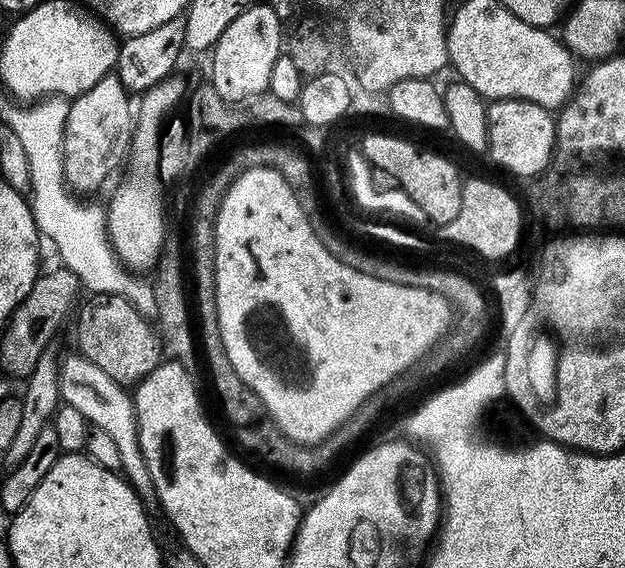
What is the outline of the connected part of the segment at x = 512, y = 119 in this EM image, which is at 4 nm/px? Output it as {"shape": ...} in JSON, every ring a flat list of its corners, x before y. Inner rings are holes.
{"shape":[[502,99,488,105,487,156,492,156,516,177,539,178,551,163,555,151,556,120,549,110,533,101]]}

